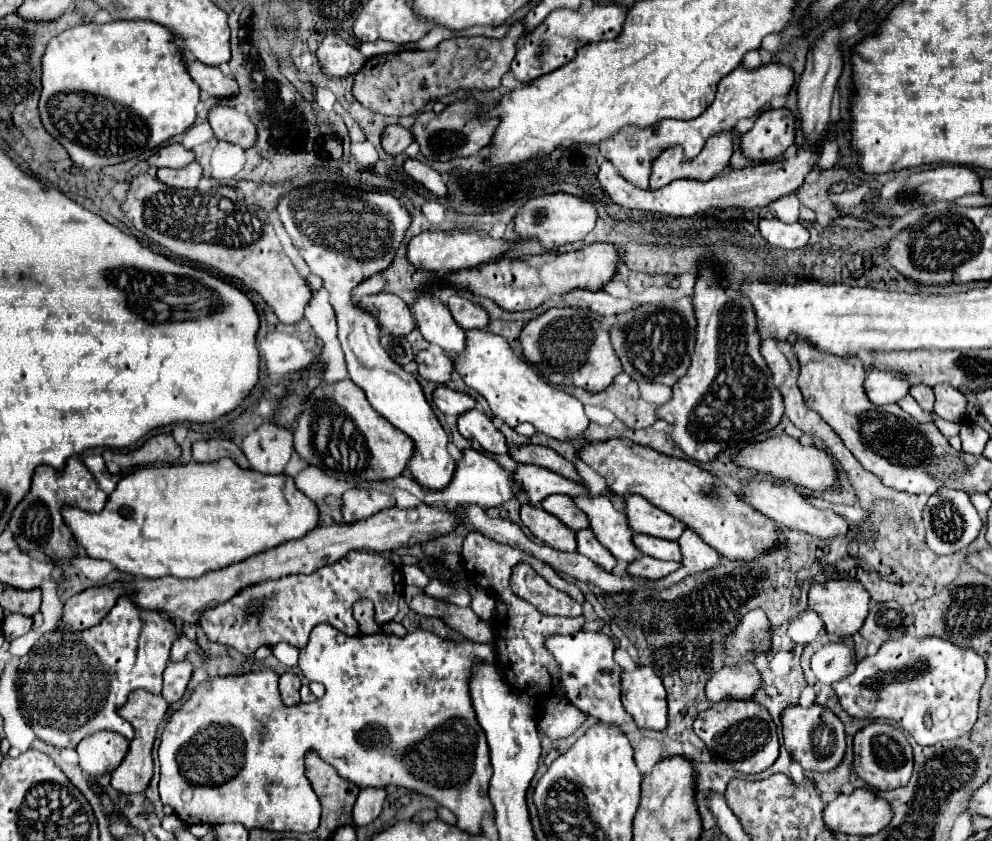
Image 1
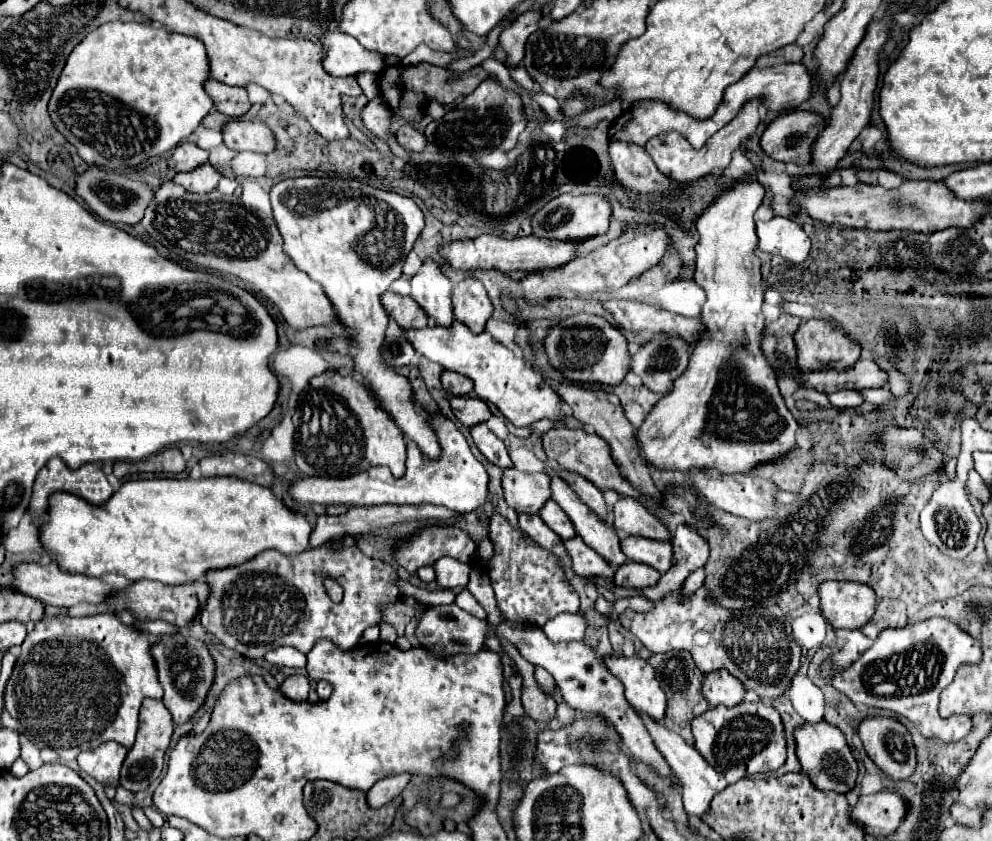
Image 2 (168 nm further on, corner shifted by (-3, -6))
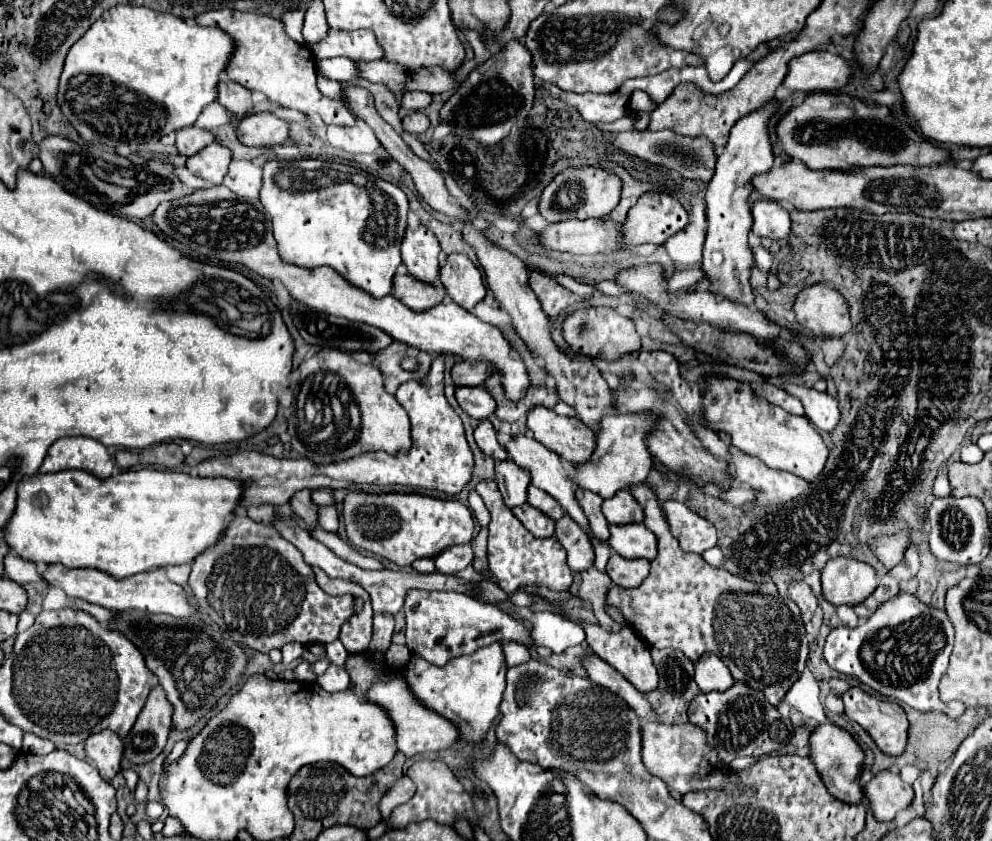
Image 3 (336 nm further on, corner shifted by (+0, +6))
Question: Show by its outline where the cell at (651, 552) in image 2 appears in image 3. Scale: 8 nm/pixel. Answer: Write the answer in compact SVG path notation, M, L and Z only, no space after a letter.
M643 524L611 526L609 546L623 558L647 558L657 556L657 538Z

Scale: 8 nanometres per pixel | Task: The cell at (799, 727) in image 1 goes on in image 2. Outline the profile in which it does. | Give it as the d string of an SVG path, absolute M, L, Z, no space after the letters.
M820 722L820 724L804 724L802 728L798 728L796 730L796 754L802 764L802 770L810 776L812 784L818 790L846 794L856 786L858 762L854 760L846 744L846 738L836 726L828 722Z

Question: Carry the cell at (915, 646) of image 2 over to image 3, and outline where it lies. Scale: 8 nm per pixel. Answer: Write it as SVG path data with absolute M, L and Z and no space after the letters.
M899 592L897 598L881 604L861 626L839 626L831 630L823 646L823 656L833 670L861 680L883 696L901 700L919 712L937 710L949 718L959 718L965 712L965 706L961 702L941 702L937 692L939 680L947 670L951 650L953 624L945 610L937 610L919 602L911 594Z

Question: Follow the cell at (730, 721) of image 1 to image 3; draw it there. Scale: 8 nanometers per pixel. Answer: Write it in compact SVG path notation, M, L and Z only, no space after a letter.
M737 682L725 692L707 692L693 698L689 704L689 722L701 726L707 734L709 746L717 750L717 758L729 764L737 756L763 756L781 746L789 744L793 738L793 724L783 718L773 704L769 704L759 690L751 690L743 682Z

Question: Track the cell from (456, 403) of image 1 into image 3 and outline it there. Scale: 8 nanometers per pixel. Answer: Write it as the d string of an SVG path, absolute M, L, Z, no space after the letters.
M473 386L473 388L457 388L455 398L463 412L467 412L471 418L485 420L495 412L495 400L483 386Z

